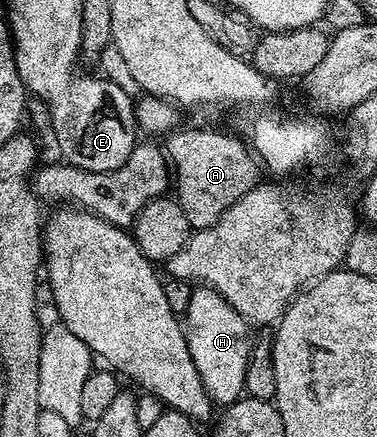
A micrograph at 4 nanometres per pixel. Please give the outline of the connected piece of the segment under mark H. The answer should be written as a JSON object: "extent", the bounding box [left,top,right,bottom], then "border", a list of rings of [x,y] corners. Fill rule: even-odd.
{"extent":[186,287,254,407],"border":[[[207,287],[193,288],[186,312],[188,350],[208,396],[217,406],[227,407],[240,400],[245,392],[247,363],[254,342],[251,331],[249,321],[238,315],[238,311],[234,311],[234,307],[230,307],[230,303],[226,303],[218,291]]]}

